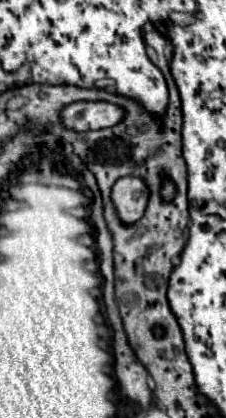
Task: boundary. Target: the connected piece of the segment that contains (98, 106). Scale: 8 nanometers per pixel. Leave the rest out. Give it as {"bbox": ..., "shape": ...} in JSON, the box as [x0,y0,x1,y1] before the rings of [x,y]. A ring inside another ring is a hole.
{"bbox":[64,101,122,131],"shape":[[[80,101],[64,107],[64,125],[74,131],[114,127],[122,121],[122,107],[108,101]]]}

